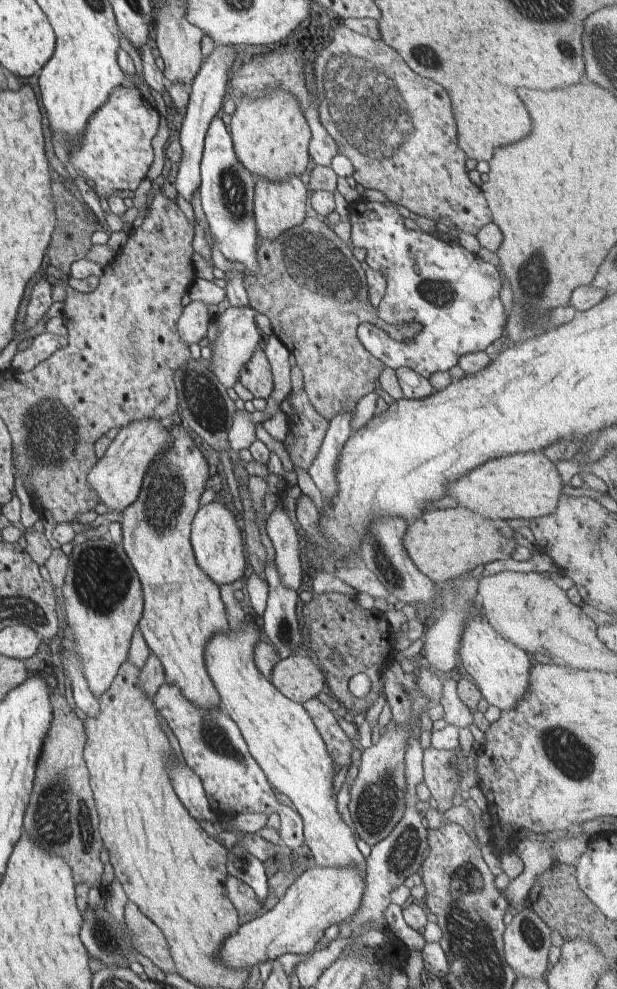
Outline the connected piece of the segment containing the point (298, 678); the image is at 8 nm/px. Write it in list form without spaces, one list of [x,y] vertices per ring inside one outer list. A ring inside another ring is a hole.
[[[290,655],[274,665],[271,682],[286,698],[306,705],[314,697],[320,696],[325,674],[310,657]]]

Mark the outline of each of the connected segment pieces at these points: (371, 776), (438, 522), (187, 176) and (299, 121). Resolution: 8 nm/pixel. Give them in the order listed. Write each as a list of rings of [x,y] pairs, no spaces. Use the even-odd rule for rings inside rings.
[[[395,726],[392,732],[386,732],[384,729],[381,733],[378,744],[364,749],[361,753],[358,775],[349,792],[349,811],[353,820],[351,828],[356,830],[356,834],[370,847],[384,840],[392,832],[405,811],[405,748],[409,729]]]
[[[458,506],[424,512],[420,518],[407,525],[403,545],[419,571],[428,576],[430,580],[433,580],[434,584],[440,586],[440,583],[472,573],[478,566],[486,566],[494,561],[510,559],[514,549],[518,546],[513,533],[514,530],[504,519],[487,519],[469,508]]]
[[[231,45],[216,46],[214,51],[206,58],[205,63],[201,66],[198,74],[188,87],[190,93],[185,119],[181,127],[175,131],[174,136],[180,142],[183,150],[175,186],[178,194],[189,201],[201,183],[200,163],[204,150],[205,136],[209,124],[214,120],[214,117],[222,113],[222,105],[227,98],[225,92],[229,78],[228,70],[234,62],[236,54],[232,50]]]
[[[273,89],[267,91],[267,94],[259,99],[250,99],[244,96],[242,100],[237,101],[236,112],[230,118],[230,134],[233,138],[233,147],[246,170],[250,171],[254,180],[266,179],[269,181],[285,181],[290,177],[300,177],[308,166],[309,142],[311,139],[311,130],[305,119],[301,104],[294,98],[294,95],[286,91]]]

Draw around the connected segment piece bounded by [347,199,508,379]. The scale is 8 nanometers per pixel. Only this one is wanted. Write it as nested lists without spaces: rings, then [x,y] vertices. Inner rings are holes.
[[[366,199],[350,202],[347,206],[351,226],[350,239],[354,248],[366,250],[364,266],[380,272],[386,279],[384,298],[376,308],[379,318],[391,325],[418,324],[421,329],[413,339],[402,340],[404,337],[399,335],[400,340],[396,340],[376,325],[362,322],[356,330],[356,335],[364,349],[381,360],[382,364],[395,370],[398,367],[408,367],[429,379],[434,372],[448,371],[452,366],[459,364],[461,356],[485,351],[490,343],[503,336],[508,318],[500,301],[503,276],[493,264],[485,262],[461,245],[452,246],[430,236],[426,231],[407,229],[404,217],[397,210],[398,205],[390,203],[390,205],[381,202],[372,203]]]

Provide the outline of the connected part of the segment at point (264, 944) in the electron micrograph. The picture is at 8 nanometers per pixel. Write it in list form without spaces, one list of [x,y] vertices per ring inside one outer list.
[[[318,867],[298,871],[298,878],[279,902],[262,916],[243,923],[233,935],[224,939],[219,962],[229,969],[248,971],[260,962],[273,962],[282,954],[308,954],[332,924],[354,916],[360,908],[366,886],[357,869]]]

